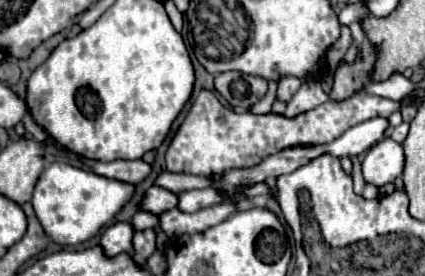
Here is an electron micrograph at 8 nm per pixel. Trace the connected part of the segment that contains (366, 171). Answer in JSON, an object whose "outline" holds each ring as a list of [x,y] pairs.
{"outline":[[[383,139],[377,145],[373,145],[361,163],[361,171],[365,177],[365,183],[383,187],[387,183],[395,183],[395,179],[403,171],[403,149],[393,139]]]}

